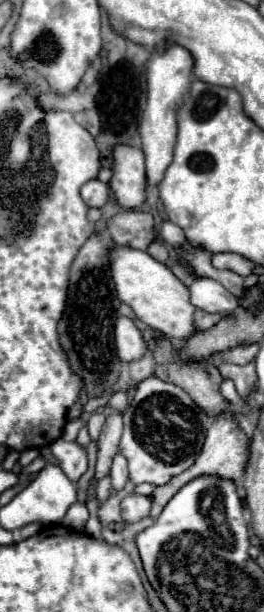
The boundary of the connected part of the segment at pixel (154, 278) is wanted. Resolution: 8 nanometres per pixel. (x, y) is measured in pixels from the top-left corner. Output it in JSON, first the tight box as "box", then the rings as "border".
{"box":[111,247,197,341],"border":[[[115,247],[111,253],[111,275],[119,299],[127,303],[143,323],[165,333],[167,337],[183,341],[191,339],[197,333],[197,329],[193,327],[195,307],[189,301],[189,289],[173,275],[167,265],[155,261],[147,251]]]}

